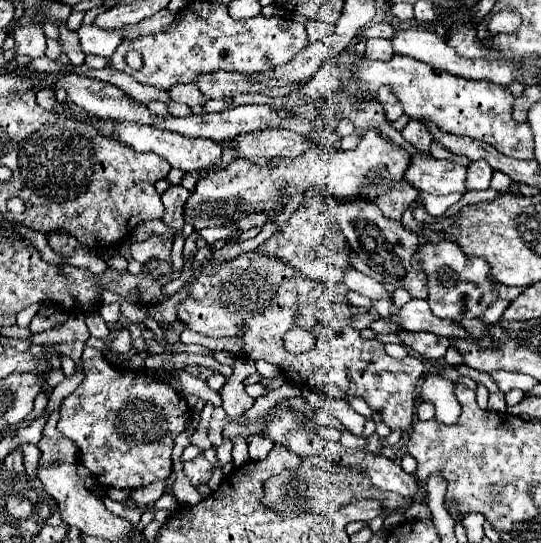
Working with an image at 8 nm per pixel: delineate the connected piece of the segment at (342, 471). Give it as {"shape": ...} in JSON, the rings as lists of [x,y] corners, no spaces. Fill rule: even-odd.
{"shape":[[[302,456],[302,462],[298,470],[286,470],[278,476],[272,476],[264,482],[264,494],[260,498],[260,504],[278,512],[278,514],[322,514],[322,512],[336,512],[342,506],[350,502],[358,502],[364,498],[374,498],[382,504],[384,510],[396,510],[404,506],[404,498],[392,492],[378,490],[372,486],[368,476],[360,470],[346,468],[342,464],[334,464],[320,456]]]}

